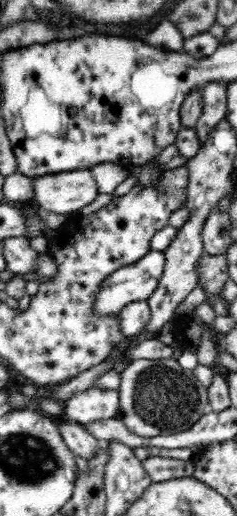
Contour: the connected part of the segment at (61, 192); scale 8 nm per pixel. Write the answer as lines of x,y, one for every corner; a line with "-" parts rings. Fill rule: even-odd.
90,170
45,174
30,178
30,198
41,212
78,214
98,194

